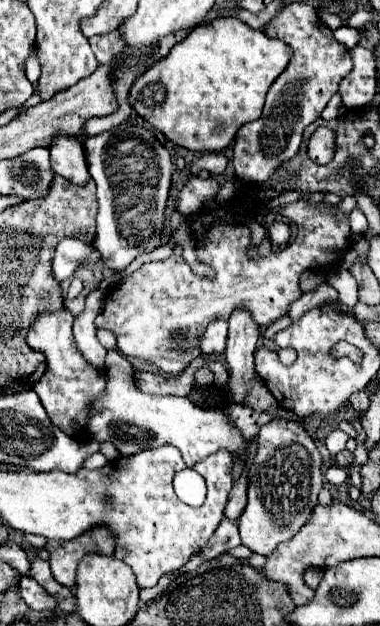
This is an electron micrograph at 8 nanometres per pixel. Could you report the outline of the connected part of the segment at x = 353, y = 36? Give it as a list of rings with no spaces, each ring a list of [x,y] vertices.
[[[340,27],[334,31],[334,37],[346,45],[348,49],[354,49],[358,45],[358,41],[362,39],[362,31],[360,29],[354,29],[354,27]]]

